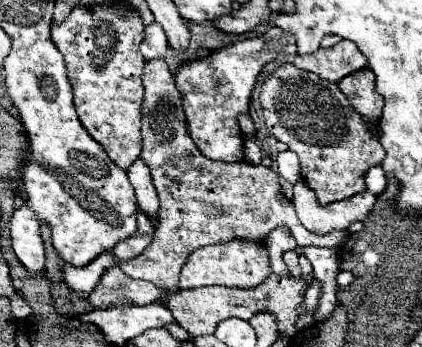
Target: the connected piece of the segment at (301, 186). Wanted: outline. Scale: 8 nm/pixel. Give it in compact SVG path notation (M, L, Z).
M297 180L293 186L293 206L297 208L297 216L303 226L317 234L347 230L351 222L363 220L373 210L375 200L377 196L371 192L361 192L335 204L319 204L315 192L303 180Z

